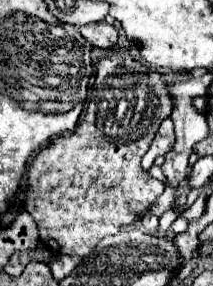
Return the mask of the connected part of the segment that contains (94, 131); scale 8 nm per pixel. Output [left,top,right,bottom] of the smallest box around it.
[25,47,173,257]

